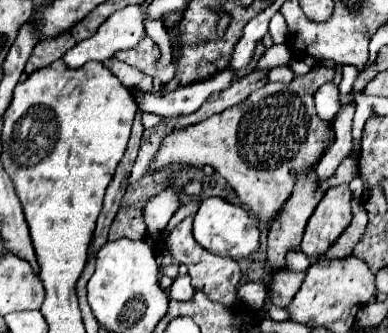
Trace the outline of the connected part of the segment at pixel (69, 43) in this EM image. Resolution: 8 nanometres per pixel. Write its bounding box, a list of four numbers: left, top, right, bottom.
[26,33,76,73]

